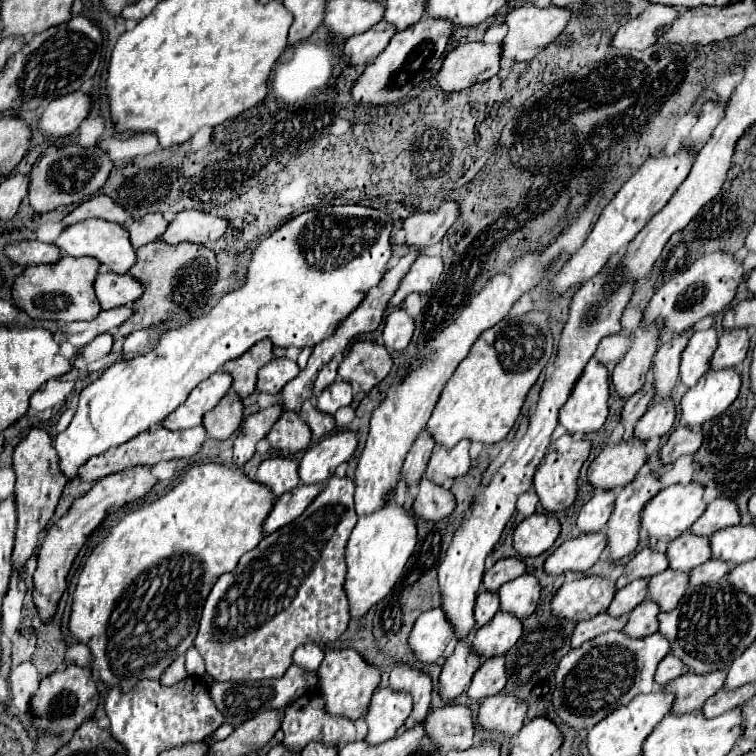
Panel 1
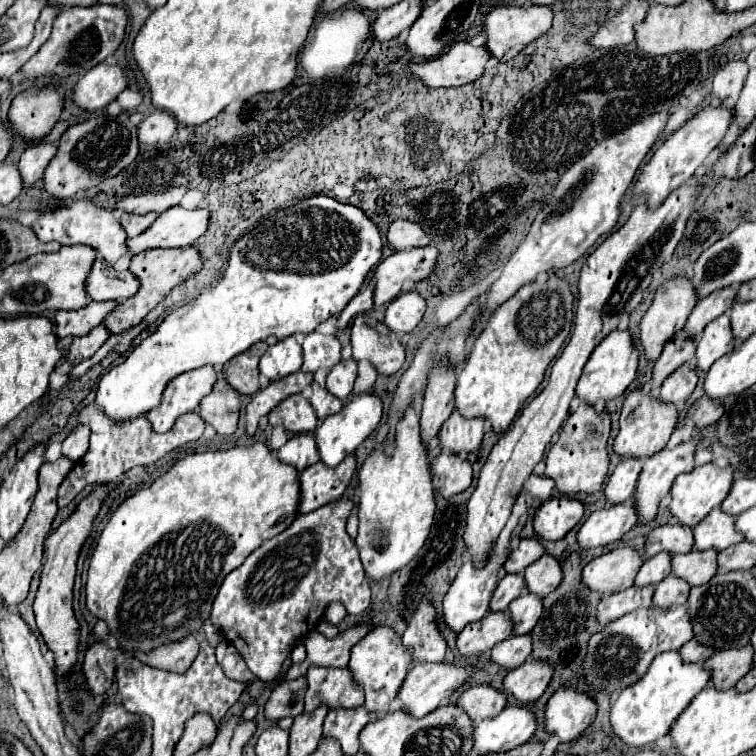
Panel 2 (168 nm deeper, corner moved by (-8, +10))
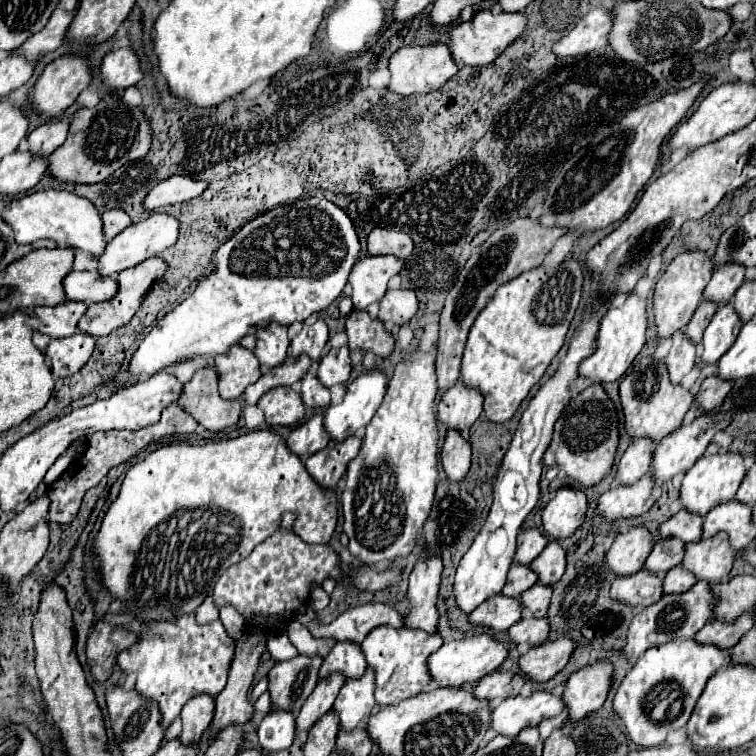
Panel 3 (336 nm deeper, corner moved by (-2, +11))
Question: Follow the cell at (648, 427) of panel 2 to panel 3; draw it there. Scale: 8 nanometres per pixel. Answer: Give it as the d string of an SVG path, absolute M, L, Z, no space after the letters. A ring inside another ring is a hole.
M652 356L640 358L622 378L620 382L620 402L624 410L624 428L626 434L632 440L638 438L648 438L654 444L658 444L664 436L672 434L682 426L682 418L688 412L694 396L682 388L674 386L668 380L666 364L662 362L652 362Z

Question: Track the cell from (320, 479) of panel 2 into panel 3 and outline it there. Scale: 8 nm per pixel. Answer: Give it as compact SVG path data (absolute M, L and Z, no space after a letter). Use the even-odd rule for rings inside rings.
M350 436L346 438L340 446L332 444L326 446L324 450L316 452L314 456L310 456L306 460L306 470L308 474L324 488L324 490L332 490L338 480L344 476L348 462L358 456L360 450L360 438Z

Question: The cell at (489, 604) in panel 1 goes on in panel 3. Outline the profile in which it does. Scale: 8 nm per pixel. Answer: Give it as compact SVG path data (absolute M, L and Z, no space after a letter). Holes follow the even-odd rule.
M512 564L510 572L508 572L506 586L502 588L502 594L510 596L510 598L518 598L524 590L528 590L530 586L534 586L536 580L538 580L538 576L530 570L530 566Z

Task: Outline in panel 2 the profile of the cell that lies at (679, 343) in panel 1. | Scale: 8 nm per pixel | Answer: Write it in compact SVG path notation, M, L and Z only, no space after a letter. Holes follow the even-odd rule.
M724 287L724 289L718 289L716 293L710 293L710 295L702 297L698 301L698 305L694 307L694 311L690 313L690 317L686 321L686 327L684 327L684 333L692 335L692 337L698 337L710 321L720 317L734 303L734 299L736 299L736 289L734 287Z

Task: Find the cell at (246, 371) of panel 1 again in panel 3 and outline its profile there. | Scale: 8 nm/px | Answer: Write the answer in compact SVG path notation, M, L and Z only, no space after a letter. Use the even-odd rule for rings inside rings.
M234 346L228 354L218 356L216 370L220 378L220 396L226 400L242 396L246 386L254 384L254 380L260 376L258 358L252 350L246 350L242 346Z

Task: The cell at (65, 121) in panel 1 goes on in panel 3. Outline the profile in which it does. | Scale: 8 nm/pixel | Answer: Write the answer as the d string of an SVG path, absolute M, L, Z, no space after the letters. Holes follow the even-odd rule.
M120 48L108 52L102 58L98 68L98 76L106 90L124 90L136 86L142 78L142 70L138 66L138 58L130 48Z

